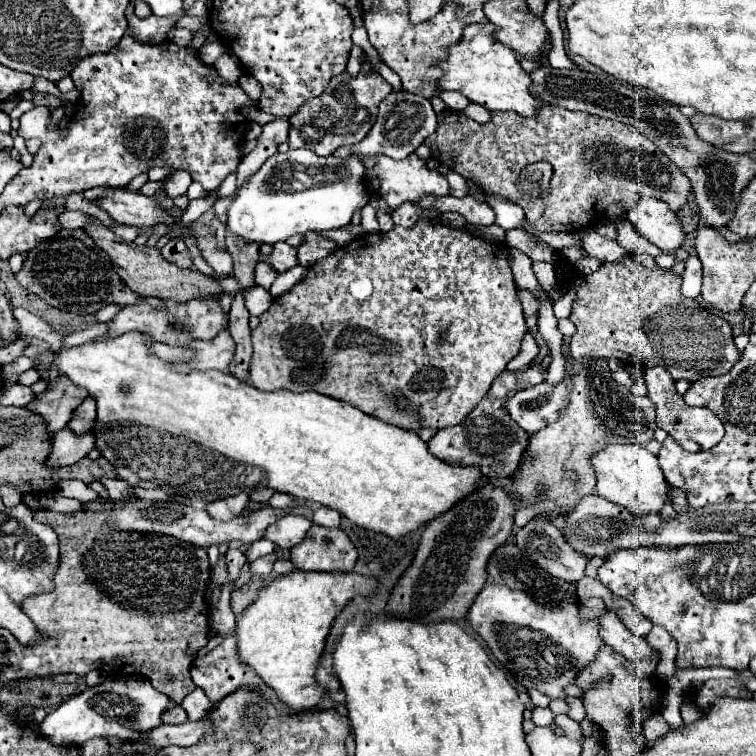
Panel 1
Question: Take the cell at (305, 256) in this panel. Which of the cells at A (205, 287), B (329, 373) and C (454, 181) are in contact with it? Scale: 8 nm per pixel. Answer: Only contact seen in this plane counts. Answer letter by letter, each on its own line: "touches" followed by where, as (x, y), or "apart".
A: apart
B: touches (322, 257)
C: apart

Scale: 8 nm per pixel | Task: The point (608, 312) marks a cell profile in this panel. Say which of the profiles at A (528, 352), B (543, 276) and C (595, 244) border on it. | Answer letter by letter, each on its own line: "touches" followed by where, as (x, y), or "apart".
A: apart
B: touches (552, 265)
C: touches (617, 261)

